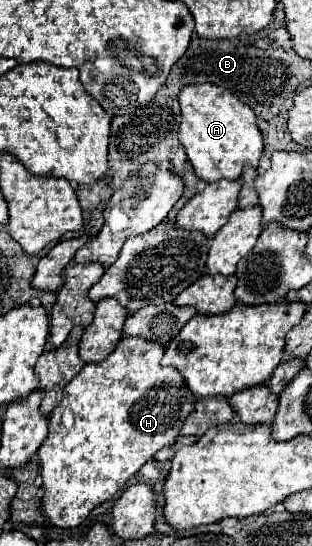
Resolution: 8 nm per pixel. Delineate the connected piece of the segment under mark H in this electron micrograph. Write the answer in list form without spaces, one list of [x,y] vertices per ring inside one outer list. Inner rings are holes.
[[[123,337],[119,341],[119,345],[115,347],[115,351],[103,361],[103,363],[89,363],[85,365],[77,377],[65,385],[63,389],[63,399],[61,403],[55,407],[55,411],[51,413],[49,417],[49,435],[47,439],[43,441],[43,445],[39,447],[37,451],[37,457],[39,457],[39,469],[41,469],[41,477],[43,477],[43,499],[41,499],[41,513],[43,517],[47,517],[55,527],[77,527],[97,505],[109,501],[115,497],[115,493],[149,461],[153,459],[153,455],[163,449],[163,447],[169,447],[175,443],[177,435],[179,435],[179,429],[183,425],[183,421],[189,417],[189,413],[193,411],[193,405],[195,405],[195,399],[193,395],[189,395],[189,391],[185,391],[185,381],[181,379],[181,373],[175,371],[175,367],[161,367],[161,357],[163,357],[163,347],[159,343],[153,343],[153,341],[145,341],[141,337]],[[65,409],[69,409],[69,413],[73,416],[63,416]]]

